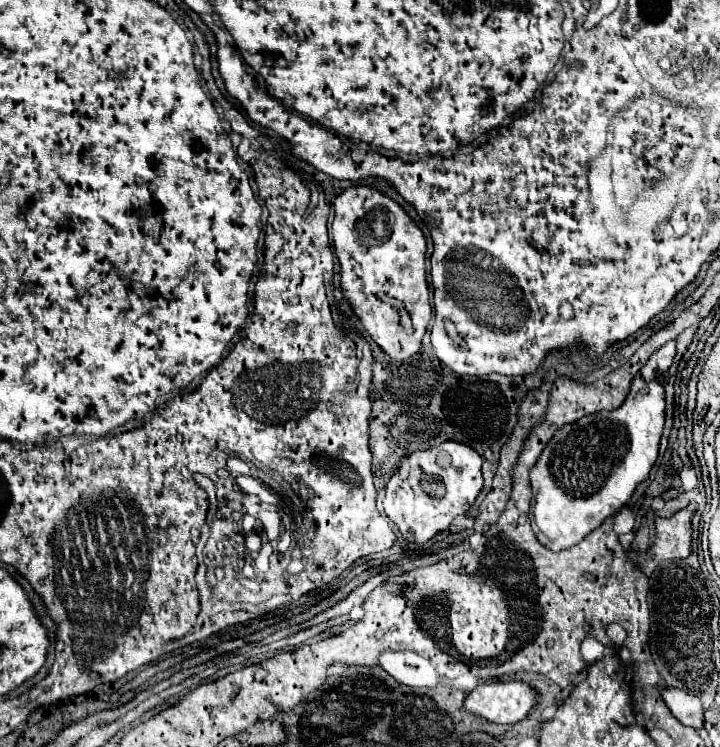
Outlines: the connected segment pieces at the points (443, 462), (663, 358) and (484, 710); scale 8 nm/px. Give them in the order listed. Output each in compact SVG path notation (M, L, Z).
M453 440L405 456L387 484L383 498L385 514L397 524L399 532L407 542L417 542L417 544L429 542L431 526L419 522L435 522L433 526L433 536L435 536L447 530L453 518L467 514L483 486L481 462L483 462L481 456L471 446Z
M671 340L671 342L665 344L663 348L655 350L655 352L649 356L647 364L641 368L641 376L643 376L645 380L661 378L661 376L669 370L669 366L671 366L671 362L673 362L675 348L677 348L677 340Z
M493 682L477 686L465 698L465 710L493 724L515 724L537 704L537 692L525 682Z

